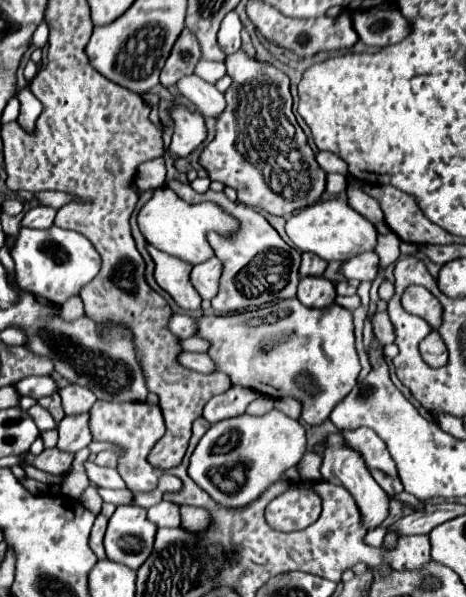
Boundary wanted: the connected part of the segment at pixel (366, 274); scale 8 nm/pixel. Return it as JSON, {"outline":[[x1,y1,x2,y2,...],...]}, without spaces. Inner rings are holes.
{"outline":[[367,251,361,255,355,255,353,259,347,259,341,265,341,275,345,279,357,279,357,281,373,281,379,271,379,257,375,251]]}

